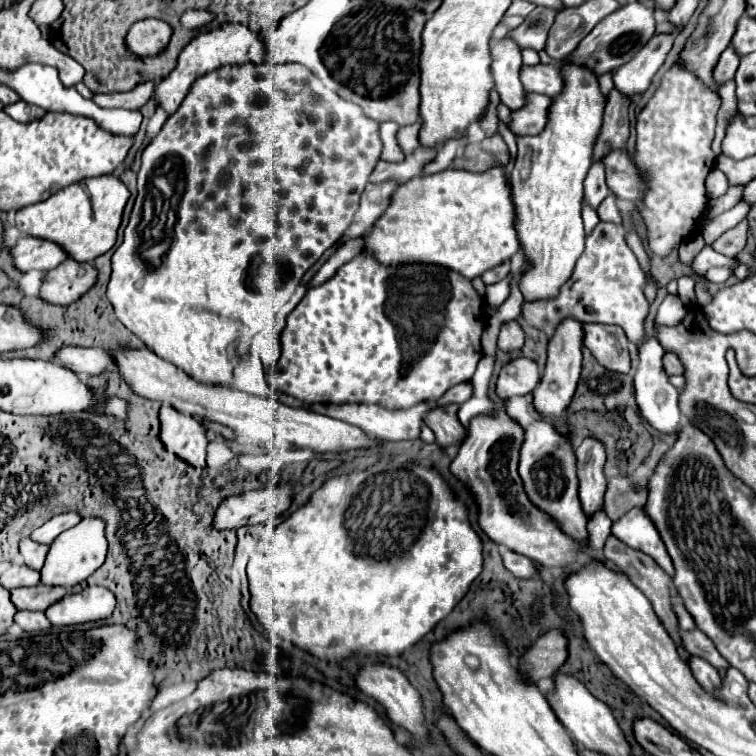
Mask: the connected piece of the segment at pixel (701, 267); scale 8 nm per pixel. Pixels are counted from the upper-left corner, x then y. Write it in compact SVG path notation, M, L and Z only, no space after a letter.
M705 246L697 256L695 260L691 262L691 268L693 268L693 274L705 274L711 266L727 266L727 268L737 268L739 262L737 258L727 258L723 254L717 254L711 246Z

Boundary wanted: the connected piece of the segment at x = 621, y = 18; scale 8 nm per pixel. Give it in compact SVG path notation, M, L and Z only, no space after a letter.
M631 2L623 8L615 10L613 14L605 16L575 48L571 58L579 64L587 64L597 74L613 72L625 62L629 62L655 34L655 8L645 6L643 2Z

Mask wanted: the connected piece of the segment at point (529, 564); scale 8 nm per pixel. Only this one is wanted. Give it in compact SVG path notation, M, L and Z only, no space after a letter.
M501 548L501 556L503 556L503 564L507 566L509 572L513 572L519 578L535 578L539 576L539 564L533 562L531 558L517 554L509 548Z

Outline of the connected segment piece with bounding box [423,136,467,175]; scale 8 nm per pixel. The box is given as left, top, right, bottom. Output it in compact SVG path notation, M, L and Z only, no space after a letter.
M467 136L451 139L447 141L438 151L435 159L429 162L429 166L425 164L423 175L431 175L447 169L452 161L463 151L467 142Z

